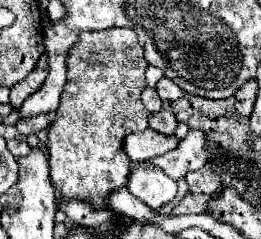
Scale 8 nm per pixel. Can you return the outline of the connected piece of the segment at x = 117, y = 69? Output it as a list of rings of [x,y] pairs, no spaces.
[[[114,28],[100,32],[82,32],[78,44],[70,50],[66,60],[68,82],[64,86],[60,106],[52,114],[48,130],[48,156],[50,156],[50,182],[60,190],[62,200],[82,200],[94,210],[108,208],[108,196],[128,184],[132,162],[126,156],[122,144],[132,132],[148,128],[148,110],[140,100],[140,92],[146,88],[144,70],[148,62],[144,60],[144,48],[136,38],[132,28]]]

